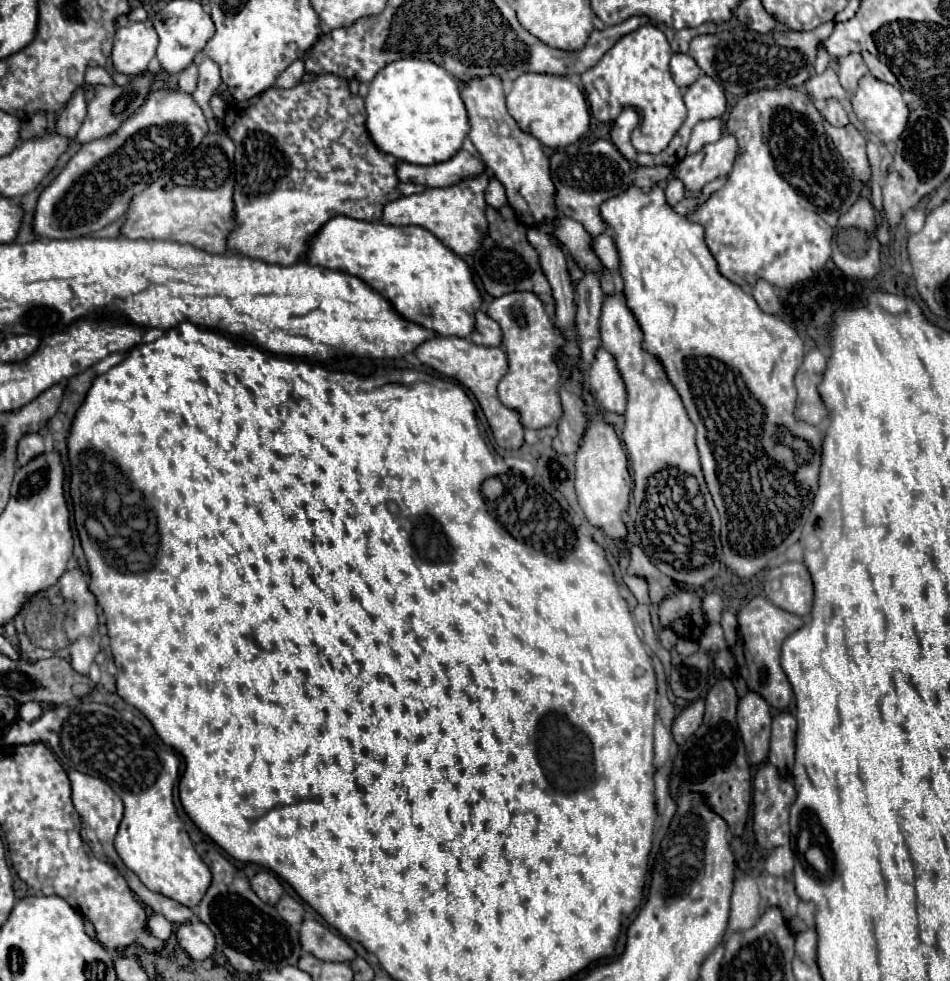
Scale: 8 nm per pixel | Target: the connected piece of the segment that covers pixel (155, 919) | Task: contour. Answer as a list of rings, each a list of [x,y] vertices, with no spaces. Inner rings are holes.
[[[154,913],[150,919],[148,919],[148,925],[146,925],[148,933],[158,937],[160,941],[168,941],[170,935],[172,935],[172,923],[164,917],[164,915],[158,915]]]

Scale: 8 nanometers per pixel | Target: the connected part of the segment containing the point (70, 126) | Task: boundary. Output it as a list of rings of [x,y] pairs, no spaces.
[[[78,89],[72,99],[66,103],[66,107],[62,109],[62,113],[58,115],[56,121],[56,133],[66,137],[66,139],[74,139],[82,121],[86,117],[86,101],[84,101],[84,89]]]

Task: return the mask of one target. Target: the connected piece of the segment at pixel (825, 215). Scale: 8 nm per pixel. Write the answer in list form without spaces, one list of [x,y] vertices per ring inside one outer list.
[[[780,87],[780,89],[764,89],[764,91],[752,91],[748,93],[746,97],[742,97],[736,107],[732,109],[730,117],[728,117],[728,133],[732,133],[738,143],[740,143],[740,149],[744,151],[744,155],[738,155],[736,163],[734,163],[734,169],[732,173],[728,175],[728,181],[722,189],[718,189],[716,193],[712,193],[708,197],[706,203],[698,205],[692,213],[686,215],[688,221],[692,223],[700,223],[706,231],[706,245],[710,249],[710,253],[714,255],[716,263],[718,263],[718,271],[732,283],[740,285],[742,289],[752,289],[756,285],[758,279],[764,279],[768,283],[772,283],[774,287],[792,287],[800,281],[806,281],[810,277],[814,277],[824,265],[826,261],[830,259],[832,255],[832,235],[834,235],[834,227],[838,225],[838,219],[840,215],[848,213],[848,209],[858,201],[858,197],[862,195],[862,189],[864,185],[872,179],[872,169],[870,169],[870,161],[866,157],[866,139],[862,137],[862,133],[852,125],[848,123],[846,127],[834,127],[830,125],[826,119],[822,119],[822,115],[816,111],[816,109],[808,109],[812,107],[812,99],[798,91],[798,89],[792,89],[792,87]]]

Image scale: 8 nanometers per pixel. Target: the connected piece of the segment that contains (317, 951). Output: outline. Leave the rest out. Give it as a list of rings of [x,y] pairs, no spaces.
[[[304,919],[300,925],[300,945],[306,953],[320,961],[352,961],[354,949],[328,927],[314,919]]]

